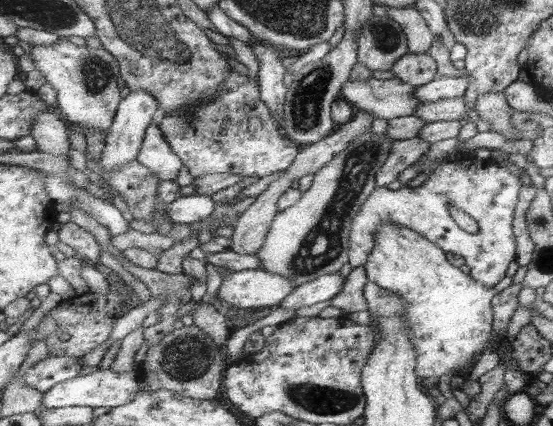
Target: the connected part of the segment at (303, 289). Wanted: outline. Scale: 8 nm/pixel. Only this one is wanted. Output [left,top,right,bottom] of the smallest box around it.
[277,273,348,310]

